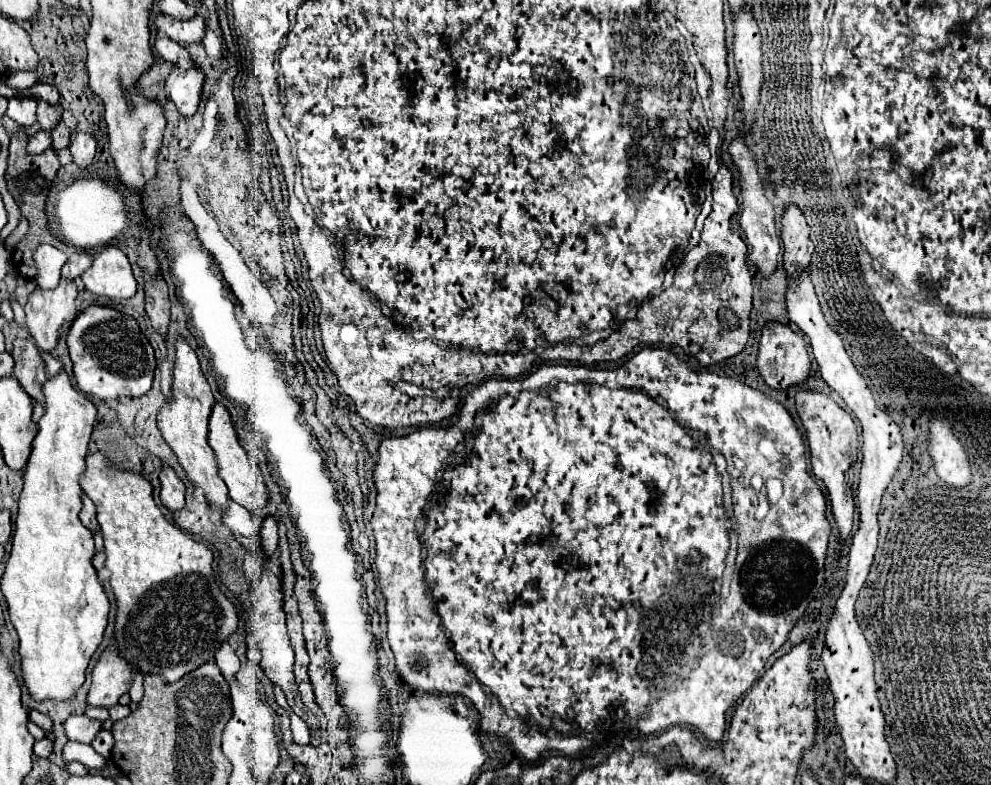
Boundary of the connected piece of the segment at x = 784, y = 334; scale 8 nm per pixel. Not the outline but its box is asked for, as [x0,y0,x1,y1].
[756,321,810,391]

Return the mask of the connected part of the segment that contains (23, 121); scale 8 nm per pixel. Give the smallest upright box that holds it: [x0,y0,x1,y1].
[6,97,36,127]

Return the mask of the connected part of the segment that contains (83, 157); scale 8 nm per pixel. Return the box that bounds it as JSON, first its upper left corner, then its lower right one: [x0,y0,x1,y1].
[70,133,96,167]

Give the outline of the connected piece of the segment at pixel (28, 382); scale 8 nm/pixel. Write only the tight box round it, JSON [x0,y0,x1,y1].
[12,339,46,405]

